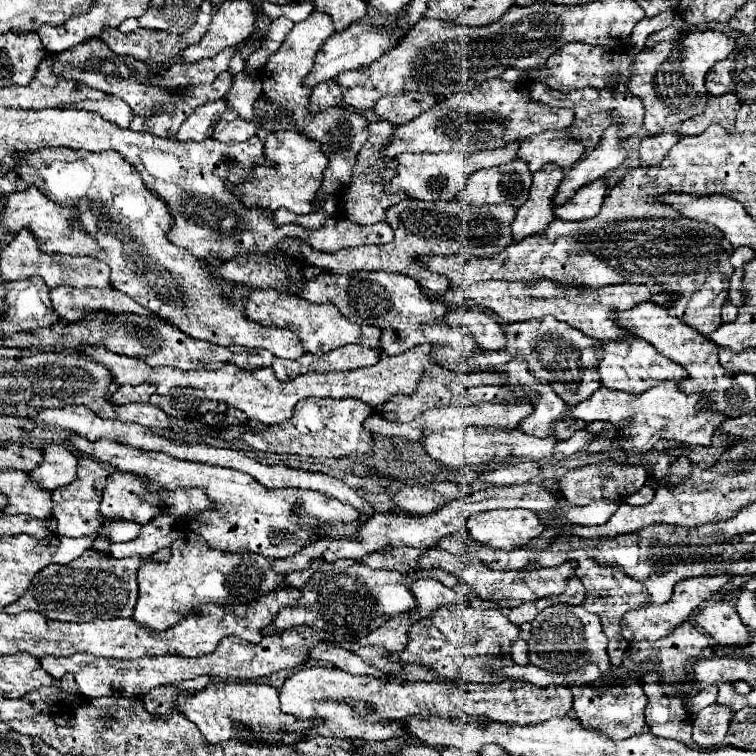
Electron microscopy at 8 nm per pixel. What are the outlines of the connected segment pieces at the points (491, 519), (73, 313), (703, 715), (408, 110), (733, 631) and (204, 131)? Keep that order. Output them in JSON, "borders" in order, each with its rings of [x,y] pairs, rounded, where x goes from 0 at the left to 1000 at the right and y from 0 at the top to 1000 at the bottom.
{"borders":[[[[648,675],[619,685],[627,714],[659,728],[680,728],[712,712],[722,696],[701,675]]],[[[77,378],[66,384],[69,405],[77,413],[77,418],[87,423],[108,423],[108,418],[119,415],[122,410],[148,410],[153,415],[185,415],[190,418],[196,410],[180,402],[175,394],[167,389],[151,384],[148,378],[143,381],[90,381],[90,378]]],[[[942,931],[942,934],[929,937],[915,950],[917,980],[933,992],[960,988],[958,979],[963,974],[966,950],[968,950],[968,944],[960,934]]],[[[537,122],[529,127],[508,127],[497,135],[492,143],[505,159],[513,159],[516,164],[526,167],[534,161],[548,159],[553,151],[569,143],[569,138],[577,135],[577,127],[571,124],[556,124],[556,122]]],[[[955,794],[952,796],[939,796],[939,802],[931,804],[929,812],[921,815],[921,825],[944,844],[947,854],[989,854],[995,849],[992,833],[981,825],[974,804],[960,799],[960,796],[955,796]]],[[[283,132],[278,138],[262,140],[249,156],[246,161],[238,167],[233,185],[235,188],[249,188],[249,185],[272,185],[280,180],[283,164],[291,159],[294,148],[299,146],[299,135],[296,132]]]]}

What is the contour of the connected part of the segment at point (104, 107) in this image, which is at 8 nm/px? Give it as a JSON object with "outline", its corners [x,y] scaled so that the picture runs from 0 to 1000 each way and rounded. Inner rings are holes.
{"outline":[[[140,127],[138,132],[127,132],[127,135],[124,132],[111,132],[111,135],[103,135],[98,140],[124,146],[132,153],[138,153],[140,159],[146,159],[146,161],[161,167],[161,169],[169,169],[172,161],[175,161],[172,140],[164,132],[156,132],[156,127]]]}

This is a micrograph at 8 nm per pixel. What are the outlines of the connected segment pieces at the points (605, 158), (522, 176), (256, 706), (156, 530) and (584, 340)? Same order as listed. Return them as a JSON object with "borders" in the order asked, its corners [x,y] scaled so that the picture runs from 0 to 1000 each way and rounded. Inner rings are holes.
{"borders":[[[[812,167],[802,169],[796,190],[783,204],[778,204],[770,214],[762,214],[754,222],[754,228],[743,235],[743,241],[738,246],[730,272],[743,272],[754,259],[759,259],[759,254],[765,249],[770,249],[772,243],[778,243],[788,235],[802,233],[807,225],[817,222],[825,214],[828,198],[820,196],[823,188],[817,185],[815,175],[817,175],[817,169],[812,169]]],[[[677,212],[664,220],[640,222],[622,233],[606,265],[624,272],[675,270],[688,275],[698,265],[704,230],[693,212]]],[[[333,902],[275,905],[270,913],[254,918],[251,923],[238,921],[235,931],[238,942],[265,963],[275,984],[291,984],[304,976],[317,976],[315,963],[325,960],[333,968],[339,968],[341,981],[384,987],[402,976],[399,968],[407,968],[410,963],[415,963],[415,958],[426,958],[426,952],[394,952],[384,944],[376,944],[370,937],[368,913],[354,905],[333,905]]],[[[206,683],[193,696],[188,696],[185,706],[172,717],[146,720],[146,733],[151,738],[169,735],[201,735],[212,725],[222,725],[230,712],[238,709],[235,688],[230,683]]],[[[720,418],[717,423],[680,426],[667,434],[669,458],[659,466],[630,466],[624,468],[608,492],[643,492],[659,481],[675,476],[696,476],[698,489],[714,505],[735,508],[735,505],[791,505],[791,476],[796,476],[796,460],[786,447],[772,444],[754,429],[738,426],[733,418]]]]}

